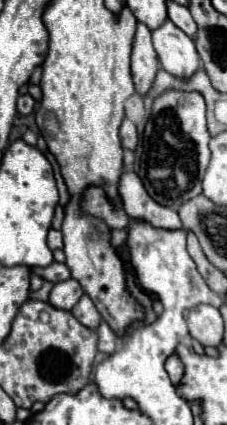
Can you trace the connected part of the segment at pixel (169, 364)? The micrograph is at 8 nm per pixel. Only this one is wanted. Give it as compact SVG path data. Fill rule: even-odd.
M171 354L171 358L167 358L165 370L169 372L169 378L171 378L173 386L179 386L179 378L183 378L183 362L179 362L177 354Z

